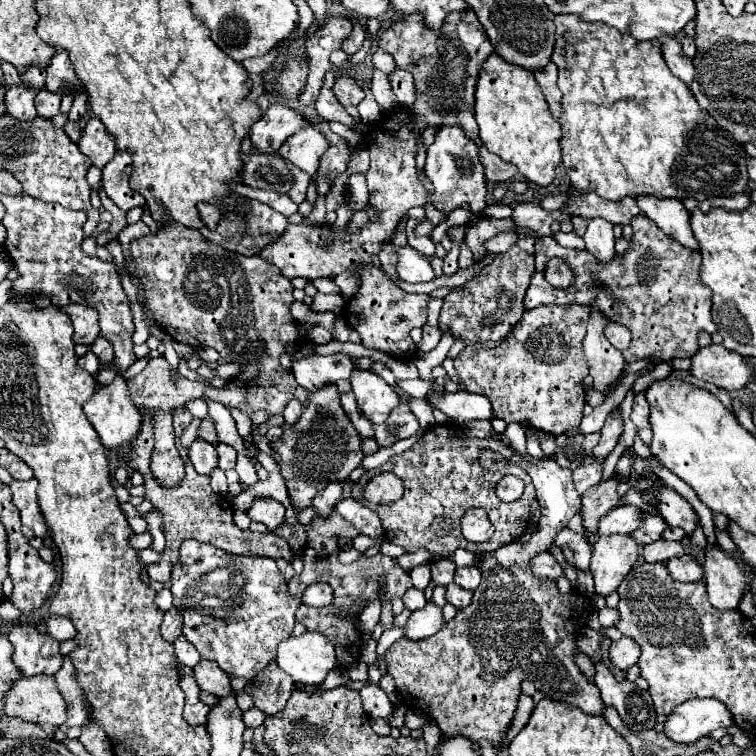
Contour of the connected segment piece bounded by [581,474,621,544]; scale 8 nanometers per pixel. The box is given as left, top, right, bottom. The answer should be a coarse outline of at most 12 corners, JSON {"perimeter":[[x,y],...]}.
{"perimeter":[[619,476],[591,486],[583,498],[583,530],[593,544],[597,520],[621,504]]}

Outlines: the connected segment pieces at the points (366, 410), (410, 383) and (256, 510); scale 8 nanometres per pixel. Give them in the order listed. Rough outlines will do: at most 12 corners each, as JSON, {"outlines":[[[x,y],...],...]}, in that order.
{"outlines":[[[353,370],[351,386],[363,414],[381,424],[399,398],[369,370]],[[415,378],[397,384],[413,398],[425,398],[433,384]],[[257,498],[249,508],[255,522],[275,530],[285,522],[285,506]]]}

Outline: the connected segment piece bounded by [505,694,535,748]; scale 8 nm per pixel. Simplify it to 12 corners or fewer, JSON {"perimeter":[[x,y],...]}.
{"perimeter":[[519,694],[519,706],[505,736],[505,748],[527,724],[535,702],[527,694]]}

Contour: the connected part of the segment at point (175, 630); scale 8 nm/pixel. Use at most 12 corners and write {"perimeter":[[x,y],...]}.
{"perimeter":[[177,608],[165,612],[161,634],[175,642],[181,636],[183,618]]}

